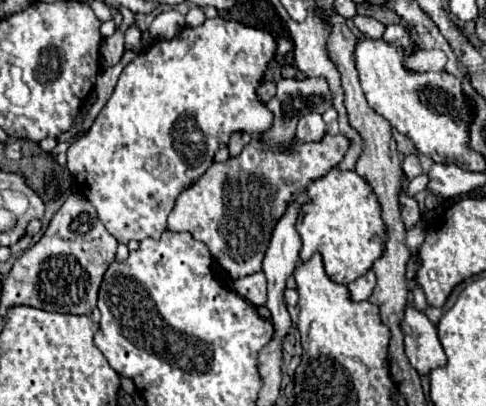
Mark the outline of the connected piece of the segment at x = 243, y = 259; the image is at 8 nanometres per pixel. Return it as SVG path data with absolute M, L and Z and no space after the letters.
M326 135L320 143L304 145L294 141L286 153L262 151L260 141L252 139L238 157L212 163L200 181L178 197L168 217L168 229L186 231L196 241L202 241L232 281L258 273L262 271L272 229L286 211L286 205L298 199L310 181L336 167L346 149L348 139L344 135Z

